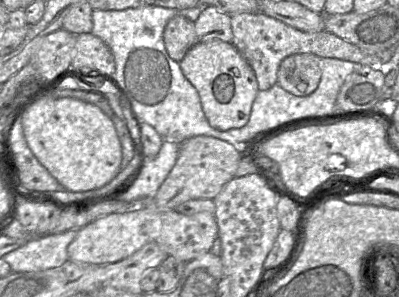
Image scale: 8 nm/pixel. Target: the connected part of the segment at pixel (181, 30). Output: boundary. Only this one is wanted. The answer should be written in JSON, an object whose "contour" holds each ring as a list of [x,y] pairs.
{"contour":[[[183,16],[171,18],[163,31],[163,43],[168,55],[180,62],[187,51],[197,43],[194,22]]]}

